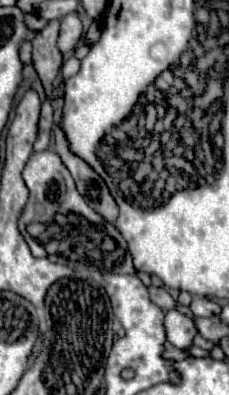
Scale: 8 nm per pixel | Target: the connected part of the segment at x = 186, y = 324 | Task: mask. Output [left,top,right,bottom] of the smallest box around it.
[163,310,197,350]

